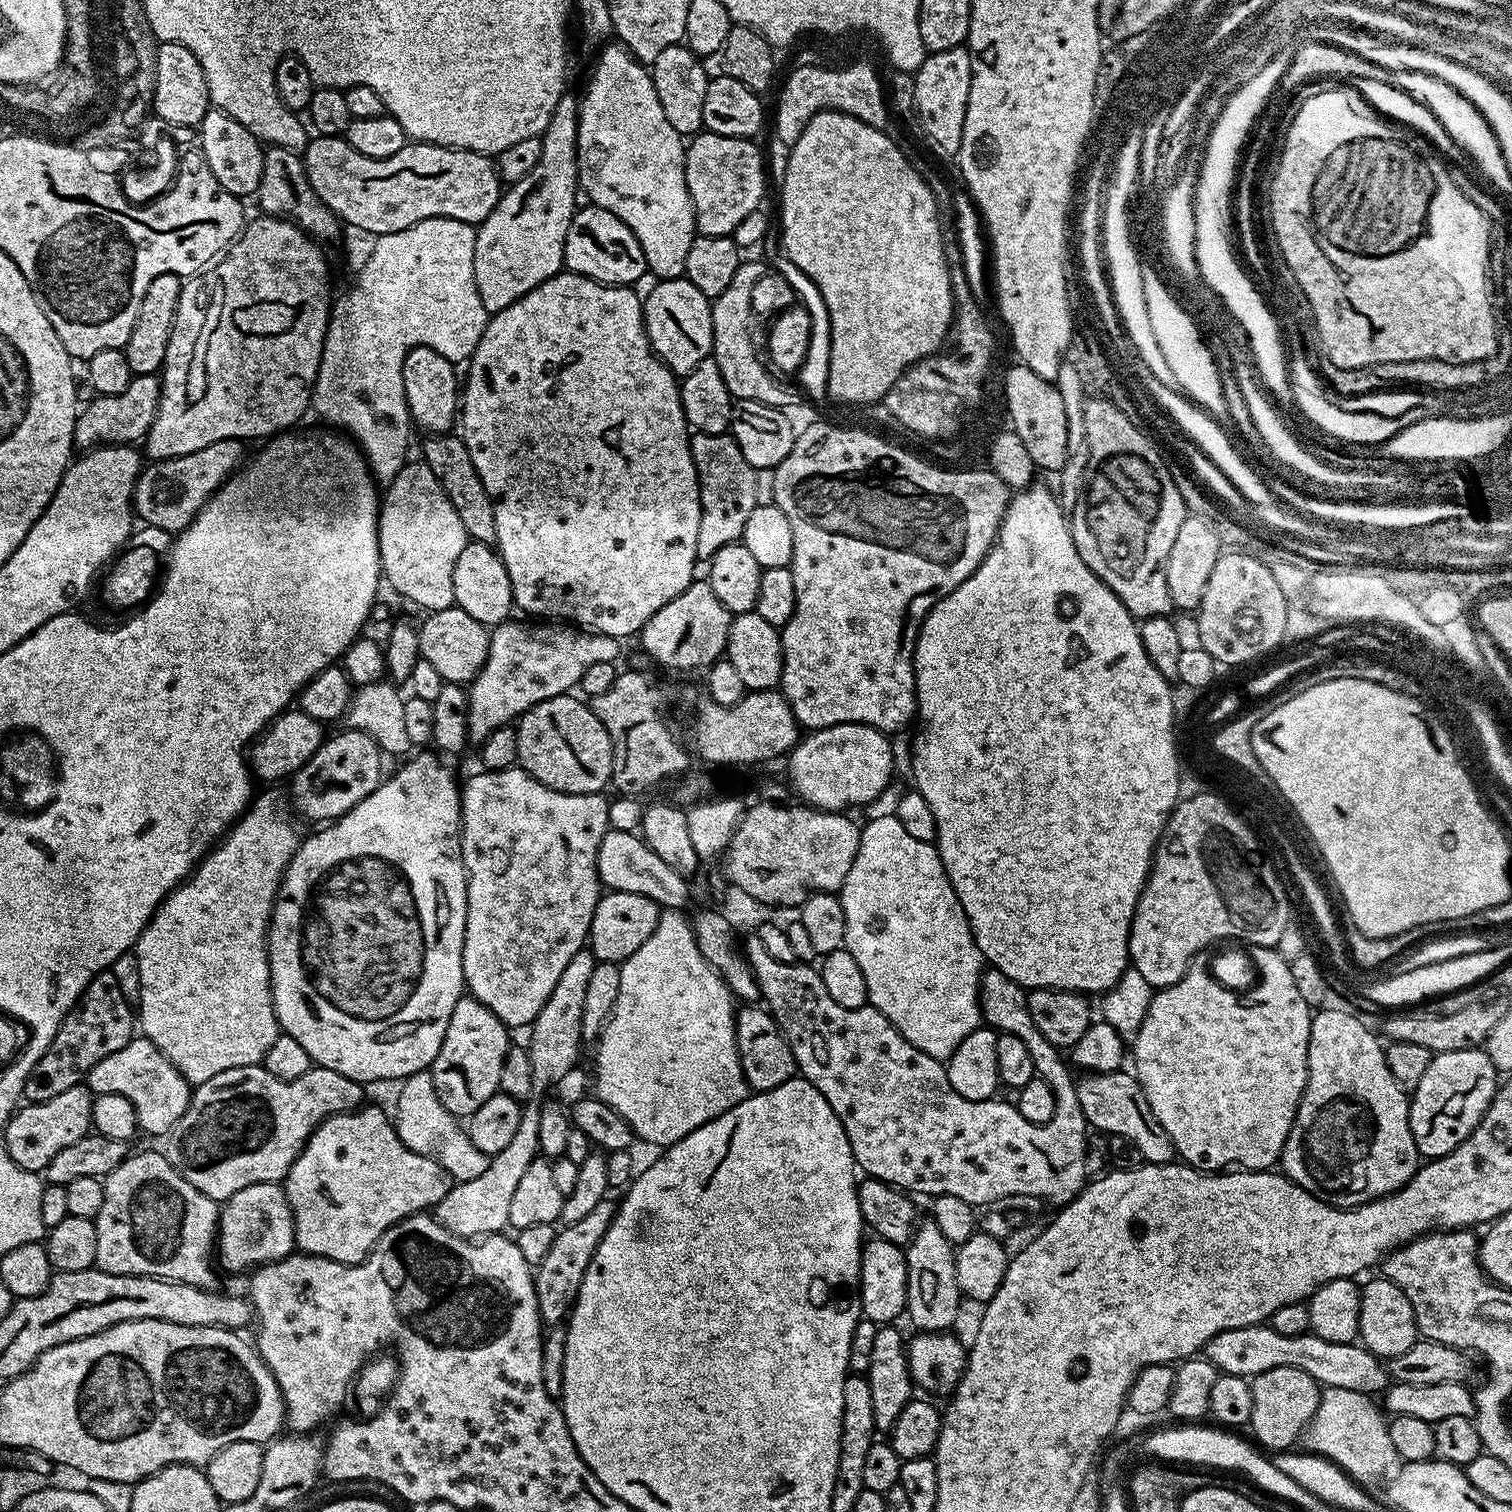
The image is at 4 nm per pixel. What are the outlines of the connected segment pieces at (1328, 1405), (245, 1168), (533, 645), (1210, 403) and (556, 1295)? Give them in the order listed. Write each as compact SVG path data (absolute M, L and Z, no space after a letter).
M1325 1387L1320 1398L1320 1409L1312 1415L1312 1420L1307 1428L1304 1429L1303 1443L1308 1443L1309 1446L1307 1447L1309 1449L1320 1450L1318 1448L1323 1446L1324 1439L1329 1436L1330 1439L1337 1440L1340 1443L1340 1453L1334 1456L1334 1460L1348 1476L1361 1478L1360 1476L1378 1475L1383 1470L1384 1464L1394 1460L1394 1453L1390 1442L1390 1434L1384 1429L1386 1420L1380 1417L1381 1409L1378 1404L1378 1409L1376 1409L1375 1402L1377 1404L1375 1399L1369 1398L1362 1393L1356 1393L1354 1390Z
M260 1064L222 1070L222 1074L214 1074L214 1078L195 1085L182 1118L178 1118L171 1132L167 1133L168 1161L178 1169L182 1178L186 1178L186 1182L190 1182L190 1186L202 1190L202 1194L217 1202L229 1200L238 1194L238 1190L246 1190L246 1186L283 1181L314 1129L329 1116L361 1107L364 1088L361 1081L319 1066L293 1080L274 1078L274 1074Z
M512 618L491 629L488 650L484 653L476 677L470 681L470 687L467 689L467 735L471 739L473 736L476 742L482 742L495 728L511 725L538 702L546 702L555 696L571 693L579 685L580 679L586 673L586 668L594 662L610 663L617 659L616 655L620 652L619 646L616 645L619 644L617 637L603 636L601 632L568 624L519 624Z
M1150 266L1144 268L1142 274L1142 290L1146 294L1146 311L1150 313L1150 326L1154 330L1154 338L1158 338L1158 347L1166 358L1166 366L1174 373L1176 388L1192 401L1197 407L1204 409L1210 419L1222 429L1233 427L1230 396L1220 381L1220 368L1204 341L1198 325L1192 316L1172 297L1164 280Z
M605 1198L594 1206L594 1210L590 1210L590 1214L586 1214L586 1218L581 1218L579 1222L573 1224L563 1225L557 1231L550 1254L546 1254L546 1258L534 1272L536 1293L540 1303L540 1318L545 1325L559 1325L566 1309L575 1301L576 1291L582 1286L582 1278L586 1274L606 1230L610 1230L612 1219L616 1217L617 1207L615 1199L612 1201L611 1198Z

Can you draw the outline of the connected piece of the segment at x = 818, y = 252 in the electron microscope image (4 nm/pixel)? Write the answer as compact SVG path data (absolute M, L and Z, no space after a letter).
M821 111L817 113L816 118L808 124L808 128L801 137L791 146L791 152L789 154L789 164L785 168L785 176L782 181L782 187L784 187L784 197L780 200L780 216L778 212L778 224L784 227L784 248L782 248L783 255L787 256L790 262L794 262L794 266L798 270L809 276L810 281L814 282L814 285L821 292L822 300L826 304L826 310L829 312L829 318L832 322L832 354L829 362L829 378L828 378L828 392L831 399L841 400L844 404L860 404L865 400L866 403L872 404L875 402L883 401L884 397L894 387L899 378L905 372L905 369L912 367L913 364L921 363L923 360L927 360L937 355L941 351L940 348L944 344L944 339L947 338L947 332L950 333L954 328L954 317L957 315L956 298L952 288L951 270L947 265L947 256L944 253L944 233L943 227L936 229L936 220L941 219L939 212L939 206L936 204L935 195L932 193L930 186L925 179L921 179L921 173L912 168L910 162L905 159L905 155L897 151L895 143L887 140L882 136L881 129L869 127L868 124L862 120L851 119L846 113L836 111Z

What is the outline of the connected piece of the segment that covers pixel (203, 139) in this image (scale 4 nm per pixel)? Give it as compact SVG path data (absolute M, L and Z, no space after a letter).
M210 110L200 119L200 148L204 151L203 163L212 171L214 178L230 194L241 198L255 197L260 191L262 172L264 170L265 149L261 141L257 140L242 122L230 118L225 112Z

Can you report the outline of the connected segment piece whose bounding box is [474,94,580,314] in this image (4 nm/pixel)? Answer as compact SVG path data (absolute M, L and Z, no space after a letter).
M564 94L560 97L544 127L540 141L540 157L530 174L517 184L511 185L501 195L492 213L476 228L474 242L474 282L482 298L482 306L488 313L505 308L520 296L525 296L534 286L564 268L564 247L566 230L575 214L578 201L578 173L576 171L576 143L578 142L578 122L580 105L577 97Z

